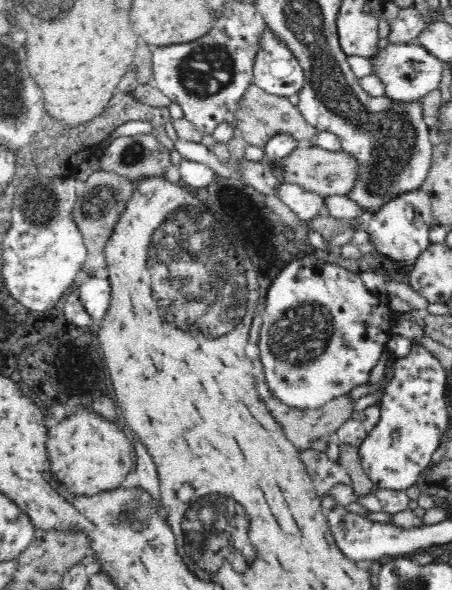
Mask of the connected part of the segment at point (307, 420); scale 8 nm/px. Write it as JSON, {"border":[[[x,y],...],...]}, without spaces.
{"border":[[[342,395],[332,401],[318,407],[318,409],[298,409],[291,408],[289,405],[283,404],[278,398],[273,396],[266,399],[266,407],[270,410],[270,413],[275,417],[278,424],[283,427],[285,436],[294,444],[294,447],[299,451],[306,451],[312,447],[312,443],[316,439],[327,438],[330,433],[336,432],[340,429],[346,420],[351,416],[353,412],[354,400],[350,399],[350,395]]]}

